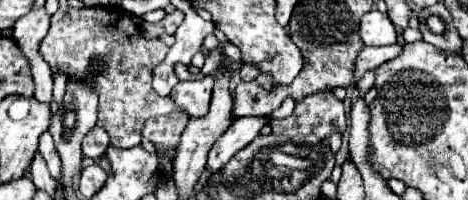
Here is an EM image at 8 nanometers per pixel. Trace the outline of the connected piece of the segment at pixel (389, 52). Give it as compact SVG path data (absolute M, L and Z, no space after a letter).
M391 44L391 46L383 46L383 48L363 48L357 56L355 62L355 70L353 70L353 78L355 82L359 80L359 76L363 76L367 70L375 70L377 66L381 66L383 62L395 58L401 52L399 44Z

